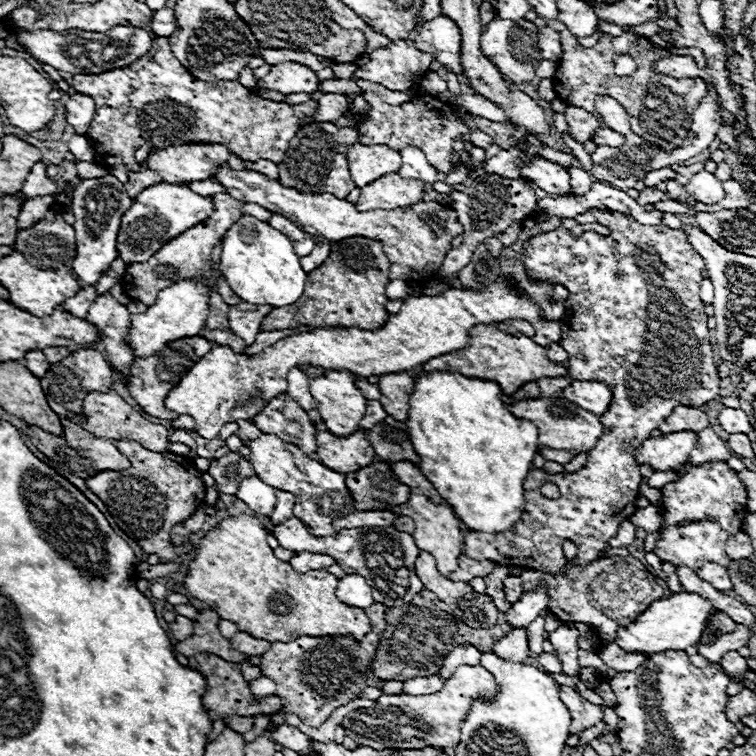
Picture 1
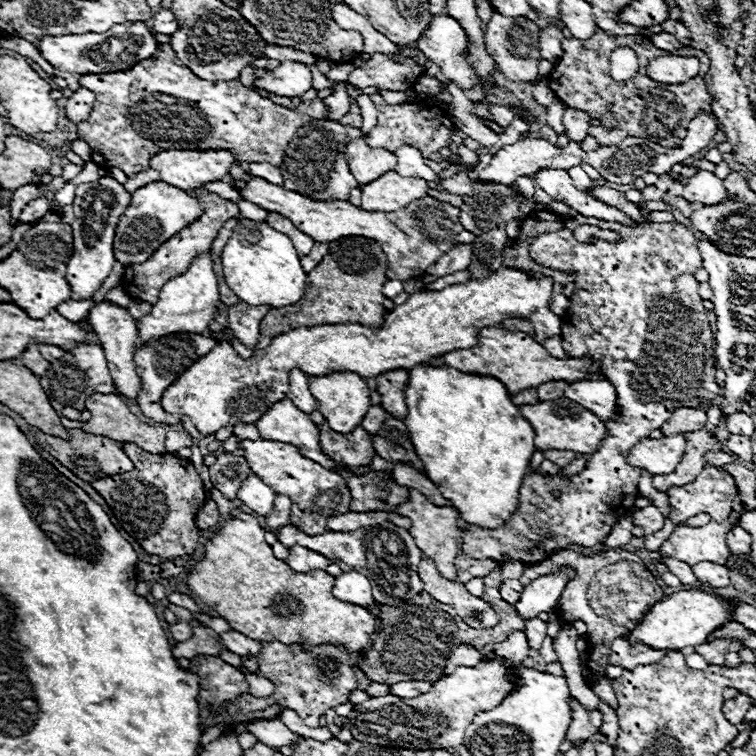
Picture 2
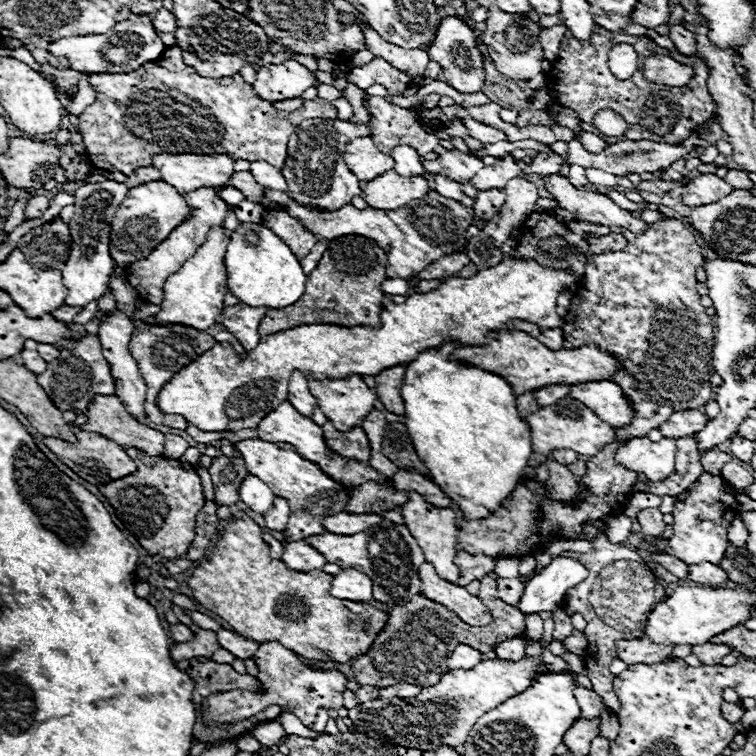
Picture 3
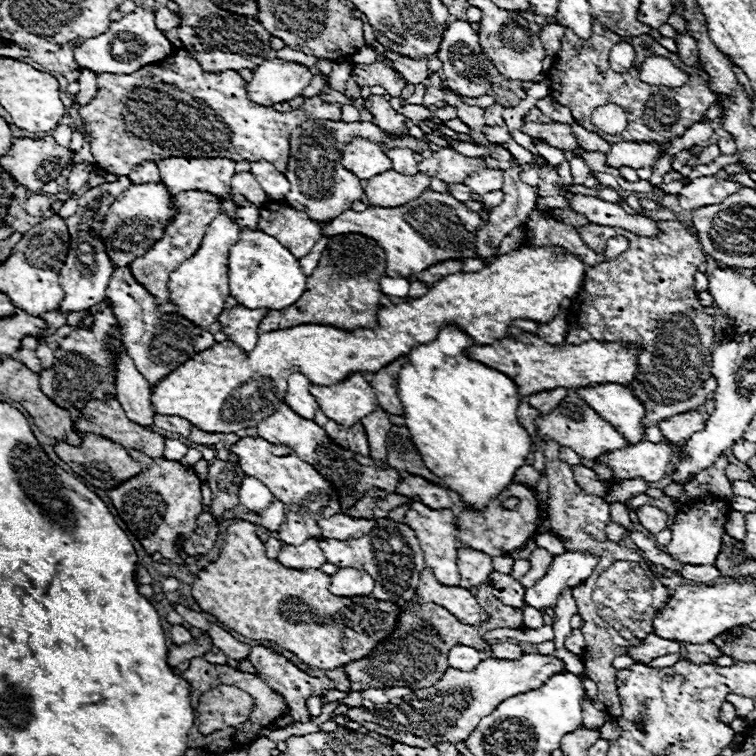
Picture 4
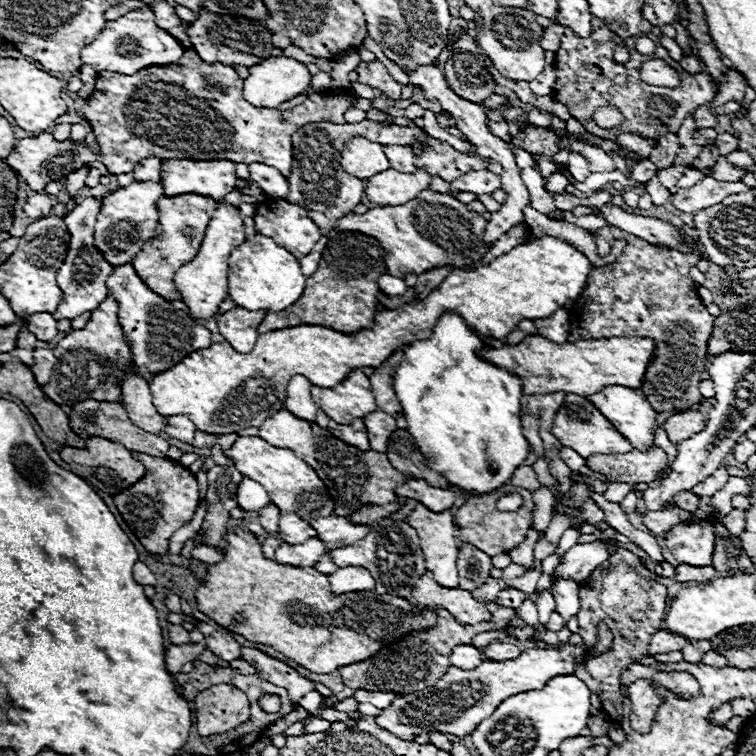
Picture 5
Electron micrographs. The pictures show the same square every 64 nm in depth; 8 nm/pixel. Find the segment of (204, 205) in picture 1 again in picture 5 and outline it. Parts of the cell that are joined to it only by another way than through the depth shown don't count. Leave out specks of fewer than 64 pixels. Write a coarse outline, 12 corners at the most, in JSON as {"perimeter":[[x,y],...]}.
{"perimeter":[[158,182],[104,198],[94,246],[112,266],[132,262],[158,226]]}

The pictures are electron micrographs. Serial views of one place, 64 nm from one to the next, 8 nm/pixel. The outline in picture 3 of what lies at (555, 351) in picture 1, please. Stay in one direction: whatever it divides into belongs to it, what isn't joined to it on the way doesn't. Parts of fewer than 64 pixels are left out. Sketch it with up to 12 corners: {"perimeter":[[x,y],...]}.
{"perimeter":[[546,328],[538,340],[550,350],[560,350],[564,344],[562,328]]}

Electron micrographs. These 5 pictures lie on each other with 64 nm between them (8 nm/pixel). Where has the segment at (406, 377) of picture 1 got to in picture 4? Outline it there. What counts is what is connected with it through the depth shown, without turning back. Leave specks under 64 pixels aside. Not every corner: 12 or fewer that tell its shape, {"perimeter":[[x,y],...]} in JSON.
{"perimeter":[[396,358],[372,380],[378,406],[388,414],[404,414],[396,378],[404,358]]}

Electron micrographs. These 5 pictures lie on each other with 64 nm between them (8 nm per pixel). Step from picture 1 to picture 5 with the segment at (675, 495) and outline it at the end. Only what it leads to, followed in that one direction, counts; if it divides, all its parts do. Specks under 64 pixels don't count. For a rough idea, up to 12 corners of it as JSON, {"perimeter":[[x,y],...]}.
{"perimeter":[[708,520],[678,524],[666,546],[678,564],[710,566]]}

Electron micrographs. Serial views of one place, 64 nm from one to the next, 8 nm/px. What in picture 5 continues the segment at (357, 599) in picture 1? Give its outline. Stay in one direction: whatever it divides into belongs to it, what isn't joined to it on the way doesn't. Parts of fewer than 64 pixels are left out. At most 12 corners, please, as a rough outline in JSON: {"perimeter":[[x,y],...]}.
{"perimeter":[[362,566],[336,568],[334,594],[374,590],[372,574]]}

